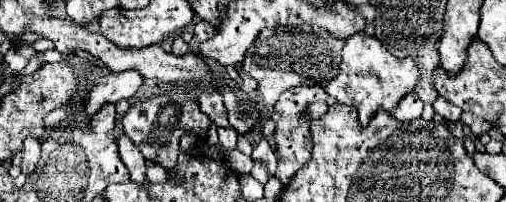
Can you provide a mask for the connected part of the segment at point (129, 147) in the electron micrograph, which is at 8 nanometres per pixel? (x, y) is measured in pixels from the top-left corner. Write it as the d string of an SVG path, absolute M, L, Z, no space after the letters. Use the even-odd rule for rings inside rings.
M125 134L119 136L119 156L121 156L123 164L127 166L127 170L129 170L129 174L131 174L131 176L129 176L131 182L135 182L137 186L145 186L145 184L147 184L147 178L145 178L147 162L145 162L145 158L141 156L139 148L137 148L133 142L129 142L129 138L127 138Z

